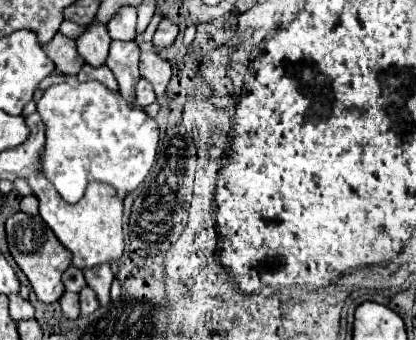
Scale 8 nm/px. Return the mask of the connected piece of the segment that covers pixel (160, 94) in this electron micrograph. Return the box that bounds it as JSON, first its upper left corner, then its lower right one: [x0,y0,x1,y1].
[140,47,172,101]

